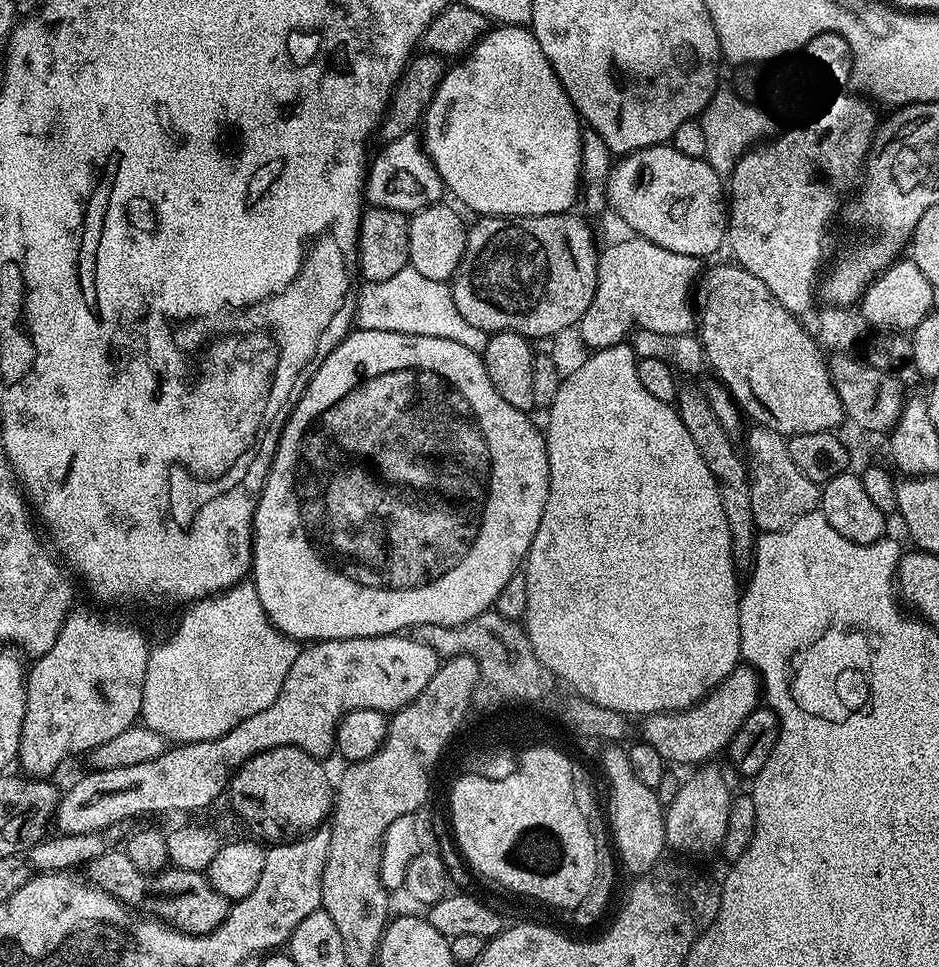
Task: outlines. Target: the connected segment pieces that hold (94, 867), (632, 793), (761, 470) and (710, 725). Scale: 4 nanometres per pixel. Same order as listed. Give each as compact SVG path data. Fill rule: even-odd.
M105 850L98 858L87 861L87 868L87 879L97 888L109 892L137 913L159 918L179 932L213 932L224 921L230 907L230 901L212 888L205 873L171 866L162 872L143 872L134 866L134 862L130 862L127 851L124 850Z
M608 746L601 754L600 760L604 763L604 772L608 775L608 820L612 823L612 840L616 843L616 852L620 860L632 871L632 874L643 874L661 863L664 850L666 851L664 820L665 805L660 803L656 796L655 788L642 786L642 781L634 775L634 769L630 766L630 758L627 751L620 746Z
M764 425L752 427L744 456L748 466L751 486L751 510L759 531L781 532L788 529L806 514L819 509L821 491L819 485L806 478L790 455L787 437Z
M738 666L729 676L721 682L717 688L712 689L704 699L696 704L691 704L689 708L684 708L680 712L655 712L652 716L643 717L640 728L643 743L654 746L658 754L669 764L694 764L703 765L711 756L716 756L725 751L728 743L738 734L738 726L750 718L750 714L761 703L762 689L760 687L760 677L756 675L756 669L751 666Z

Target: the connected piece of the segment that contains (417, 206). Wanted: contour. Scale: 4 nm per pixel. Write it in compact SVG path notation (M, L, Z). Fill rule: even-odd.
M415 131L394 138L383 145L380 153L366 169L366 200L371 207L389 208L405 214L421 212L445 199L444 180L424 148L423 139Z

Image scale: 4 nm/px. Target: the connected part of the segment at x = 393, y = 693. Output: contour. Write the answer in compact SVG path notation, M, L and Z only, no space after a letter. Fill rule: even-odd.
M412 634L367 636L366 638L346 638L345 640L321 640L309 643L307 646L301 647L298 658L294 658L294 666L290 666L290 674L286 674L286 682L282 682L282 690L278 690L278 698L274 698L274 702L270 706L266 706L266 710L258 710L258 714L250 714L250 718L238 722L238 726L234 726L234 730L230 730L213 740L190 742L189 744L177 743L175 746L169 747L168 751L163 752L158 758L154 758L154 762L142 762L139 766L118 766L114 770L91 770L92 772L86 773L81 780L74 781L69 786L68 792L66 788L66 791L61 795L60 805L56 807L55 831L63 835L90 834L91 832L103 833L105 831L104 828L110 828L122 820L130 819L131 816L146 816L150 812L196 812L199 808L208 808L219 796L221 799L225 795L226 777L229 773L241 768L247 760L254 758L254 754L262 754L266 750L277 748L278 746L294 746L298 750L306 750L306 754L317 758L333 755L336 747L336 728L346 714L350 714L354 710L378 710L385 714L397 712L402 706L414 702L414 698L418 698L418 694L422 694L422 690L426 690L426 682L430 682L430 678L434 678L434 674L440 669L441 663L442 657L433 648L426 646Z

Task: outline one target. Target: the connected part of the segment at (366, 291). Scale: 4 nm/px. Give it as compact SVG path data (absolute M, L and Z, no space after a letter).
M409 266L398 270L394 278L386 278L386 282L365 283L363 287L356 298L354 324L357 329L446 338L458 342L458 346L466 346L466 350L481 354L486 350L489 333L478 330L478 326L470 326L470 322L458 314L458 306L454 306L452 290L447 283L434 282L434 278L426 278Z

